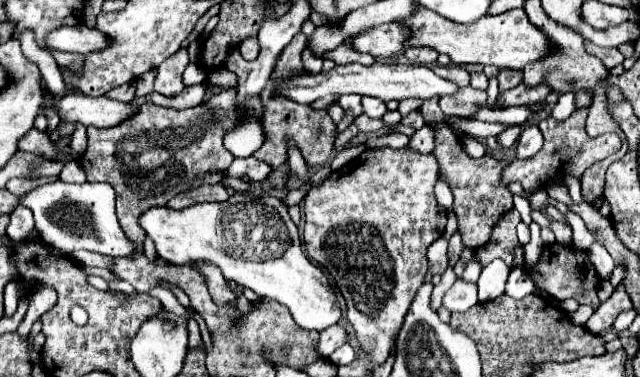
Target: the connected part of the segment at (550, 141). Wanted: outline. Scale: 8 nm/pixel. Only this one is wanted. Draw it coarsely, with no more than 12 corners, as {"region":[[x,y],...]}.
{"region":[[587,108],[545,118],[535,158],[513,160],[503,182],[525,190],[581,174],[616,153],[615,133],[585,134]]}

